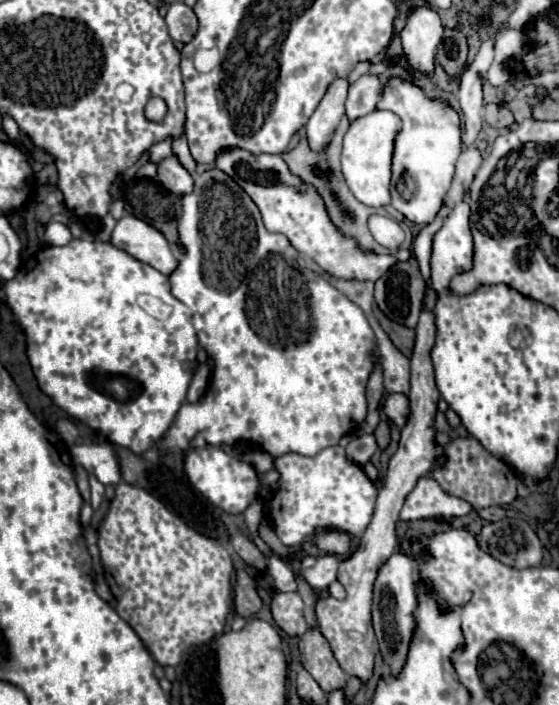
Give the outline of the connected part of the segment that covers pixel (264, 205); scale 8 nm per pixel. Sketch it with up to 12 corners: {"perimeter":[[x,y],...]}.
{"perimeter":[[216,155],[268,231],[340,279],[376,281],[394,255],[362,253],[280,155]]}

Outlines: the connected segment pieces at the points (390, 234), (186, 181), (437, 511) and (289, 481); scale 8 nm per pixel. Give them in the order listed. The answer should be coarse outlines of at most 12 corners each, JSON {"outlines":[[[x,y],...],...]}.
{"outlines":[[[372,215],[370,233],[380,245],[396,251],[404,231],[388,217]],[[170,155],[158,163],[158,181],[176,195],[194,187],[190,171]],[[422,477],[400,519],[464,517],[474,507]],[[340,445],[274,459],[278,539],[362,535],[376,487]]]}

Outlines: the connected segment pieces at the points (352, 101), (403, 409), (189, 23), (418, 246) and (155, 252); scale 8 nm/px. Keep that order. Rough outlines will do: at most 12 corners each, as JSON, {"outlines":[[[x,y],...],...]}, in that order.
{"outlines":[[[362,75],[346,99],[348,119],[374,111],[382,85]],[[390,393],[382,411],[392,423],[404,427],[408,397]],[[182,1],[170,5],[166,25],[174,41],[190,43],[198,19]],[[443,205],[436,219],[413,242],[426,287],[431,285],[430,256],[435,233],[451,209]],[[134,215],[110,243],[164,275],[178,265],[164,235]]]}

